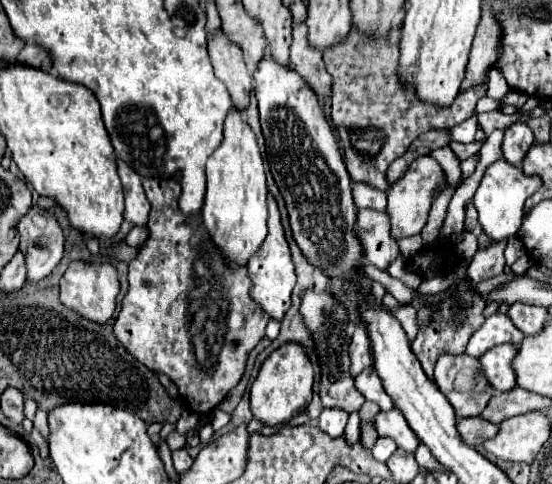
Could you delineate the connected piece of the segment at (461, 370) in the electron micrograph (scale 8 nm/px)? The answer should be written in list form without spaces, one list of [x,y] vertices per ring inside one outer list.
[[[462,353],[462,355],[442,355],[434,367],[434,381],[440,387],[440,391],[444,393],[444,397],[450,401],[450,405],[456,411],[458,419],[464,417],[478,417],[484,407],[488,405],[490,397],[494,395],[494,387],[490,387],[490,383],[486,383],[486,379],[482,379],[482,369],[478,359]]]

